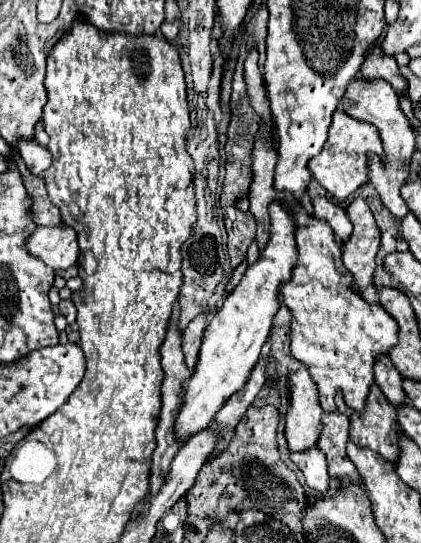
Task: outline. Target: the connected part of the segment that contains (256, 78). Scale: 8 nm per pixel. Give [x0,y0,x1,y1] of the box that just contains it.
[244,49,396,413]

